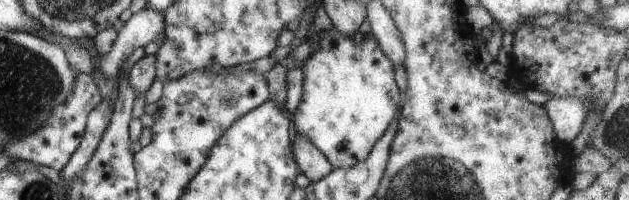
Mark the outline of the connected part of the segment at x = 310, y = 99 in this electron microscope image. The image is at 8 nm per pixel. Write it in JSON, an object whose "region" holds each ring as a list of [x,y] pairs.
{"region":[[[311,24],[306,42],[314,42],[318,47],[312,56],[306,59],[303,68],[305,72],[303,97],[292,115],[292,128],[293,131],[308,137],[312,144],[322,151],[333,169],[350,168],[368,159],[373,146],[384,135],[393,117],[398,114],[398,109],[404,103],[404,97],[395,81],[394,64],[381,51],[374,35],[364,30],[356,37],[346,38],[335,28],[312,34],[312,27]]]}

